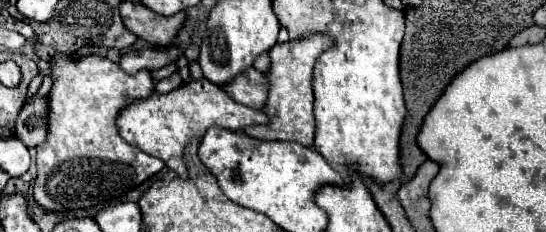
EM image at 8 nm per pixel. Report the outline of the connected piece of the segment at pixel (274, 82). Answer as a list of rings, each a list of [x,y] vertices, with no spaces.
[[[310,35],[308,39],[288,41],[270,53],[268,99],[262,109],[268,115],[268,125],[246,127],[242,133],[262,141],[296,141],[304,147],[312,147],[314,139],[314,117],[312,117],[312,67],[320,53],[324,53],[332,41],[326,35]]]

